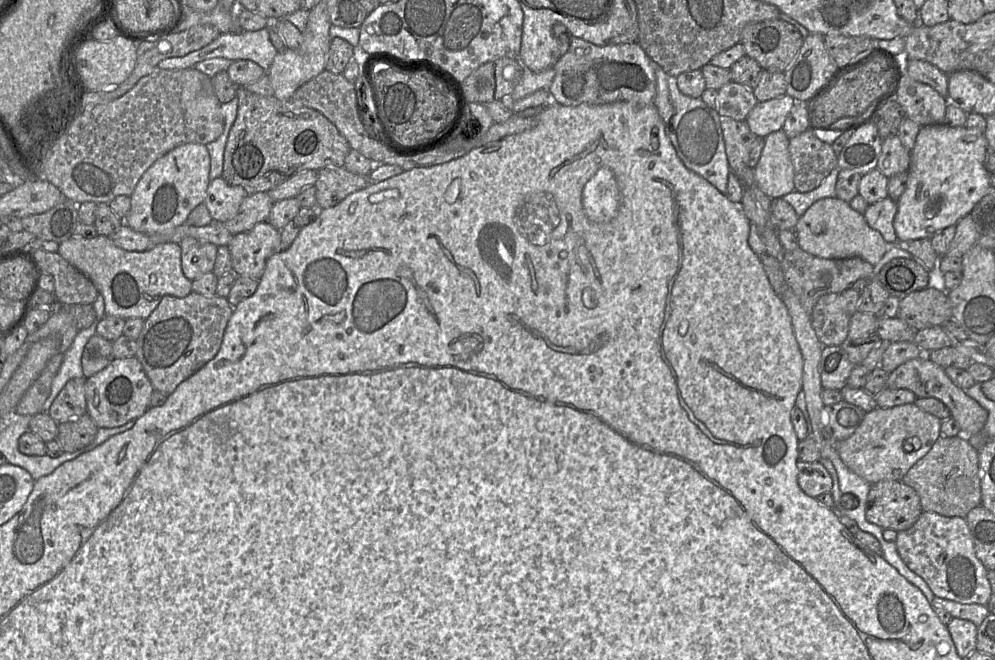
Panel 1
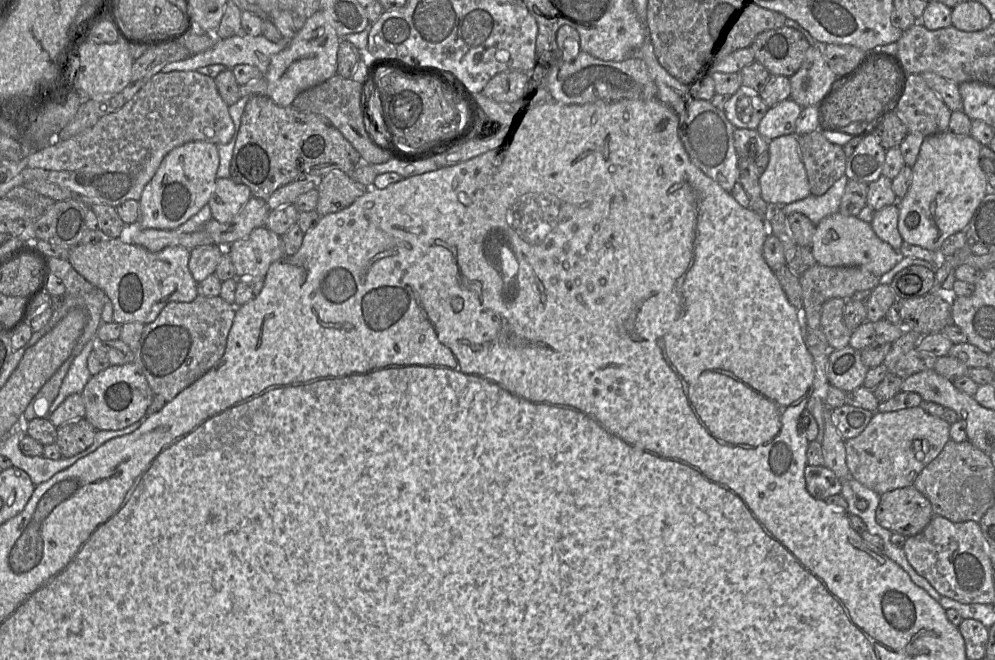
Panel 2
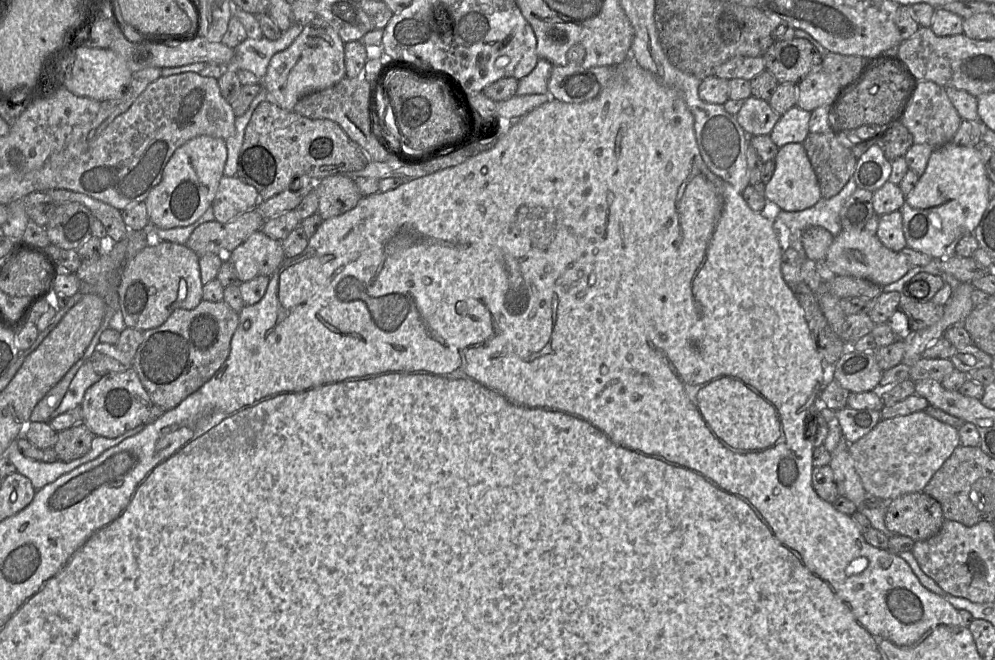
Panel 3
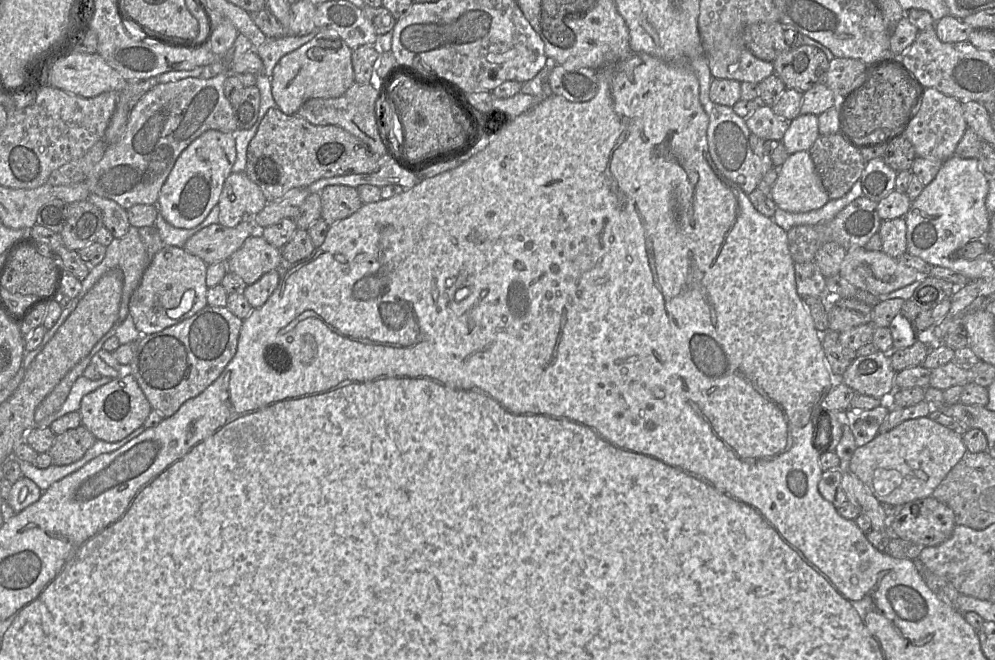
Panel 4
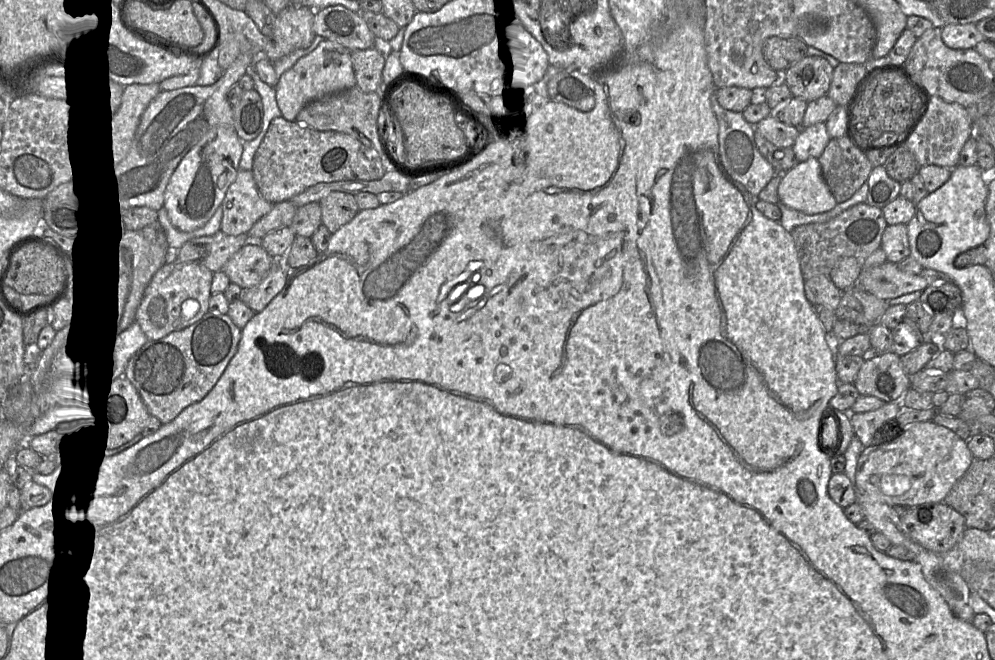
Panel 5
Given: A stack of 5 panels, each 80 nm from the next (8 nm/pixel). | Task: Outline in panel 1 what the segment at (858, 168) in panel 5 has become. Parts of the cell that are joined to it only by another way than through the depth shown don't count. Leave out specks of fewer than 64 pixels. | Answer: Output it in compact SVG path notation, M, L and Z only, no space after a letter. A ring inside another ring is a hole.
M812 130L791 138L789 153L794 167L794 186L798 192L816 189L838 167L839 155Z

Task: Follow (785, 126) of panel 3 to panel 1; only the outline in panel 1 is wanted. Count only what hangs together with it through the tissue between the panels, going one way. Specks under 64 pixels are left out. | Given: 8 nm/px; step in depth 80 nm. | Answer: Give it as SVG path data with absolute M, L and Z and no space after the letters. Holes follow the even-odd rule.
M785 94L765 102L758 102L749 112L746 123L758 137L766 138L769 134L782 130L787 116L797 102Z

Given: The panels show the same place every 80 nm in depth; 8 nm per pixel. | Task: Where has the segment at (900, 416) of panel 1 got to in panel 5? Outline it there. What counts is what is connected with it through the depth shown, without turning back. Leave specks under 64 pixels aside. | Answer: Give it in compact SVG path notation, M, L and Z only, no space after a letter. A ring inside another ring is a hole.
M933 421L914 422L904 426L902 433L894 440L864 447L856 468L856 492L867 494L891 507L912 507L927 503L944 502L955 483L971 465L973 456L967 442L950 429Z

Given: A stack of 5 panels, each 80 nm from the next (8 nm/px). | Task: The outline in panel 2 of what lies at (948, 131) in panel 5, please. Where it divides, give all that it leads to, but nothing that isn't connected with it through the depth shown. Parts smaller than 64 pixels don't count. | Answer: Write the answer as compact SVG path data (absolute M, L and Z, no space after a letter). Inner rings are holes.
M911 73L896 113L909 132L926 137L948 131L952 111L921 75Z

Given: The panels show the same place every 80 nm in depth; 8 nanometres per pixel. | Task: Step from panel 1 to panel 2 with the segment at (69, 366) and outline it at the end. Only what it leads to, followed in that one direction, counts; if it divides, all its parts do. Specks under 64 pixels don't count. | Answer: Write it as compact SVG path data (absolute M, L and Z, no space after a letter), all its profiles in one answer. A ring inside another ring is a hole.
M93 337L86 343L81 353L72 362L59 393L50 406L50 414L71 394L82 393L92 375L87 367L88 356L97 343L98 338Z

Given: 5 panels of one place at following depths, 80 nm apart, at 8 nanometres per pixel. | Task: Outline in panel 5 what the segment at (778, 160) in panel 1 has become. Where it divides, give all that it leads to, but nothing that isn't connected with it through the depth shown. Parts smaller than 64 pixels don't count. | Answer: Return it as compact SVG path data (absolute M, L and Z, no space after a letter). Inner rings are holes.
M813 157L785 171L777 193L782 204L809 215L827 212L837 205L822 176L820 163Z

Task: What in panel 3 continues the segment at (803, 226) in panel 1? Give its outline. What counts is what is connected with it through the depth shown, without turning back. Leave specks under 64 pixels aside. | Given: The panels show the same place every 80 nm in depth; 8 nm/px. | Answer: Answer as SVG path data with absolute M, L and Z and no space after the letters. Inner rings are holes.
M842 230L834 237L827 251L824 264L835 275L865 279L881 287L898 281L911 269L910 263L902 253L888 249L881 243L877 235L866 230Z

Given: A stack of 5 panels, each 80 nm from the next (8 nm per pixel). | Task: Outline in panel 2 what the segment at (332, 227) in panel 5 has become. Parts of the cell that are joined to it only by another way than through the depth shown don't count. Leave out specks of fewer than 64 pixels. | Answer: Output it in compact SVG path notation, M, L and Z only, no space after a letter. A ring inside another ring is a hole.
M332 170L331 172L327 173L318 180L318 186L317 186L318 203L317 203L316 211L322 216L341 211L347 208L348 206L350 206L357 198L362 196L368 190L368 188L374 188L374 187L366 187L365 185L355 181L350 176L350 173L345 173L340 170Z

